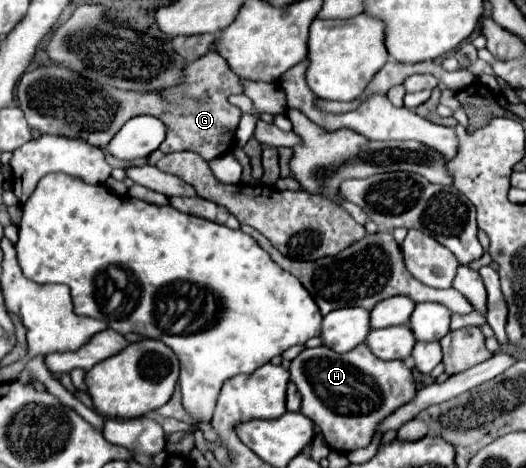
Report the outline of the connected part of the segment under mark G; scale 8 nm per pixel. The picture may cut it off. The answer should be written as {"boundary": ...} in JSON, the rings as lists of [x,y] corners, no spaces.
{"boundary":[[[212,50],[196,62],[190,62],[184,70],[184,84],[168,88],[164,98],[160,94],[136,94],[114,86],[100,86],[98,82],[56,64],[38,66],[26,72],[16,88],[16,100],[20,100],[26,122],[30,128],[44,134],[82,138],[104,148],[128,118],[136,114],[152,114],[168,128],[164,148],[160,148],[164,154],[190,150],[204,160],[218,158],[220,154],[230,152],[236,144],[240,110],[228,102],[230,94],[242,94],[240,78],[228,68],[226,60]]]}

